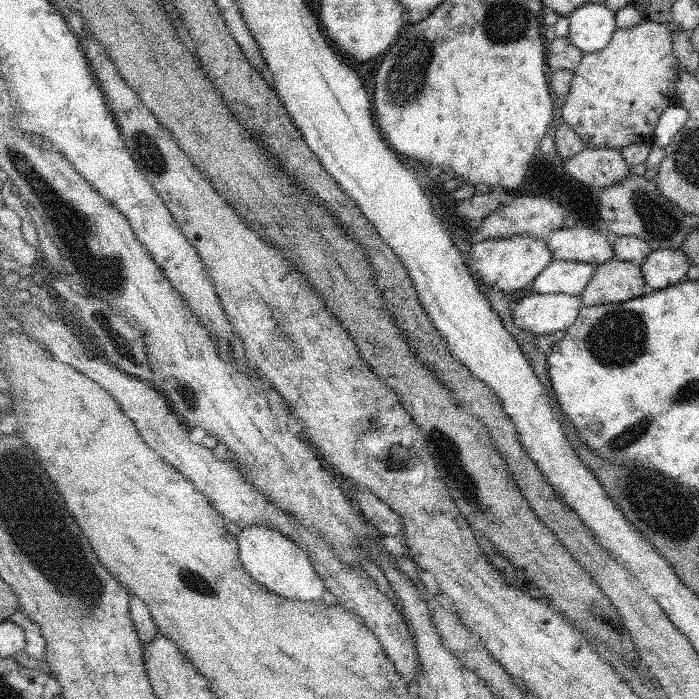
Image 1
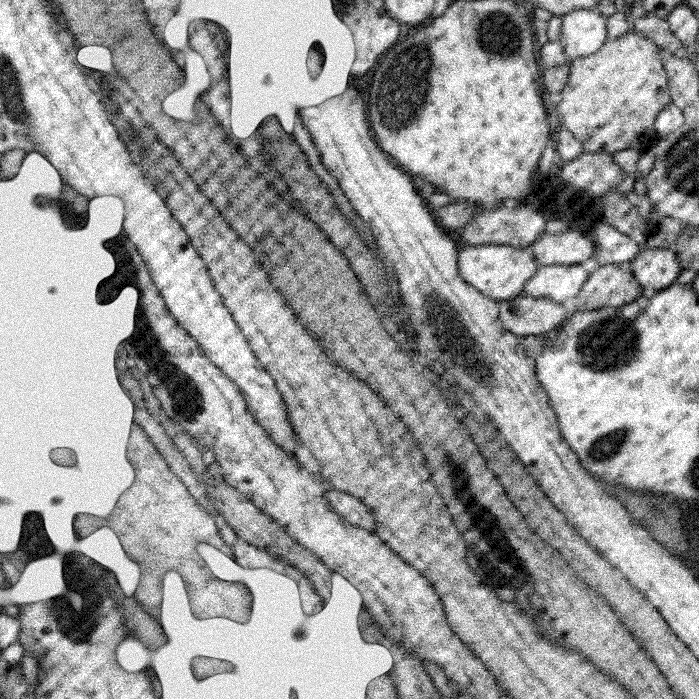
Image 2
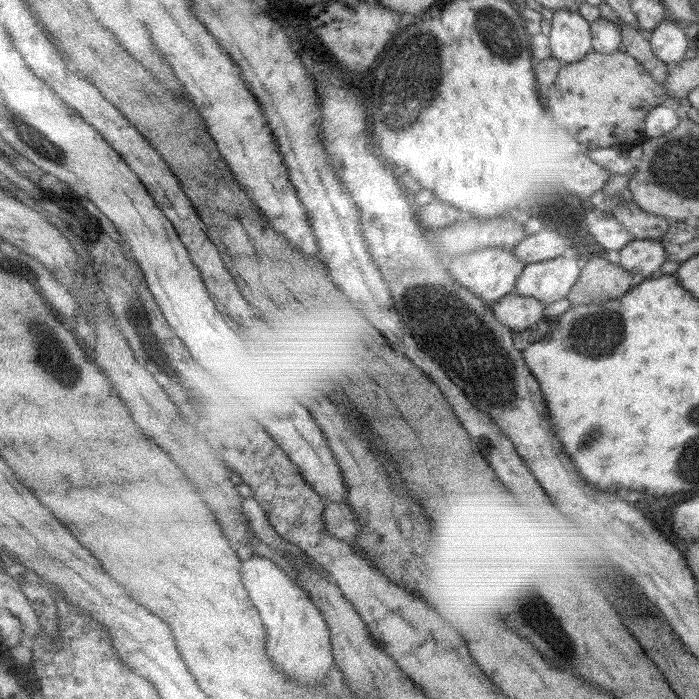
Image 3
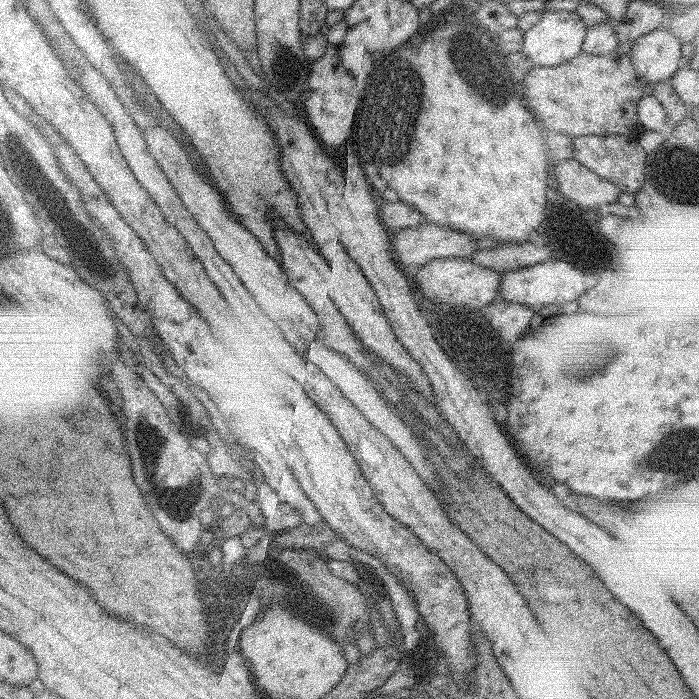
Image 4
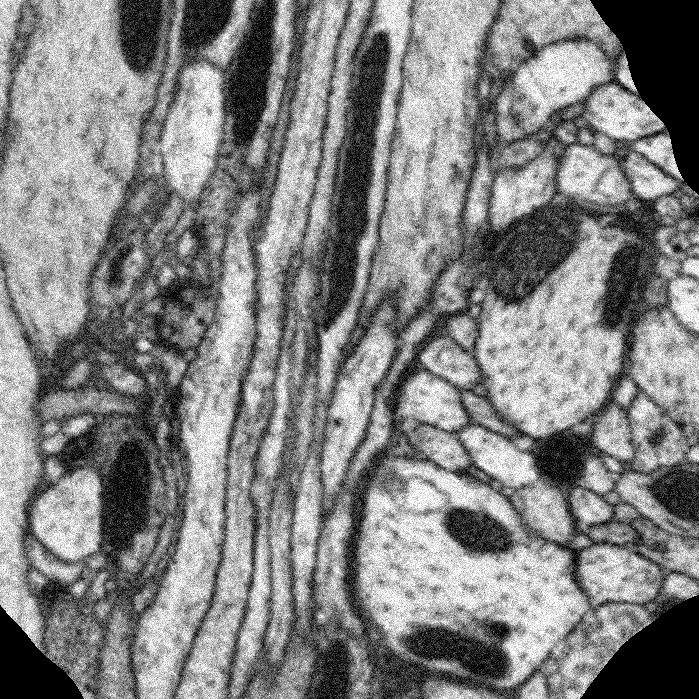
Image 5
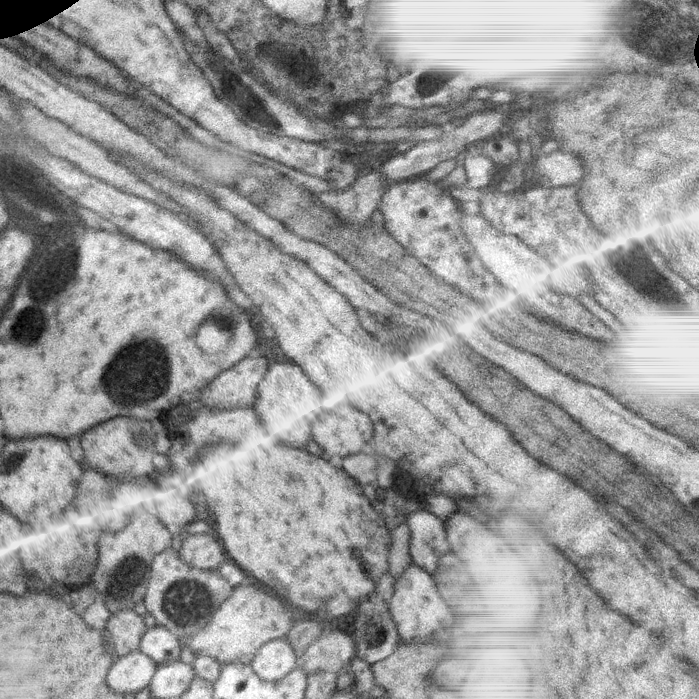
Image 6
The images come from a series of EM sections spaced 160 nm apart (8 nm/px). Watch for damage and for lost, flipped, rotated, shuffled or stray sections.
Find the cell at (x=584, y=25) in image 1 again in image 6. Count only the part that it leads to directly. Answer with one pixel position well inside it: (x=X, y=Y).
(x=271, y=660)

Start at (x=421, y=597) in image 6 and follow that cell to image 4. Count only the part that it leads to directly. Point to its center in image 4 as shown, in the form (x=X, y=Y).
(x=381, y=21)

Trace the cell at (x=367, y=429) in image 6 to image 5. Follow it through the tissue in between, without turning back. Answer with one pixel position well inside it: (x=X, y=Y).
(x=443, y=358)

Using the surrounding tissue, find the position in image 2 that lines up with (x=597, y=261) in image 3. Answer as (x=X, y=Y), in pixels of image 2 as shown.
(x=602, y=274)

